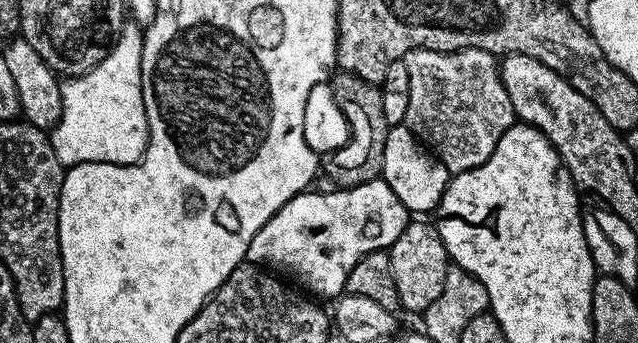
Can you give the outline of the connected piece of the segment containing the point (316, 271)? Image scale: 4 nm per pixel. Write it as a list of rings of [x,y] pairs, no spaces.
[[[382,179],[351,187],[338,187],[332,194],[305,191],[297,197],[291,197],[263,225],[258,235],[250,239],[247,260],[253,265],[271,267],[273,270],[281,269],[276,270],[281,274],[289,273],[294,280],[301,281],[309,289],[309,294],[317,293],[312,294],[317,298],[336,299],[345,292],[348,276],[358,263],[358,259],[362,259],[368,253],[384,251],[391,247],[398,239],[398,235],[402,235],[409,220],[408,208],[401,203],[398,195],[394,195],[394,191],[390,191],[390,187]]]

